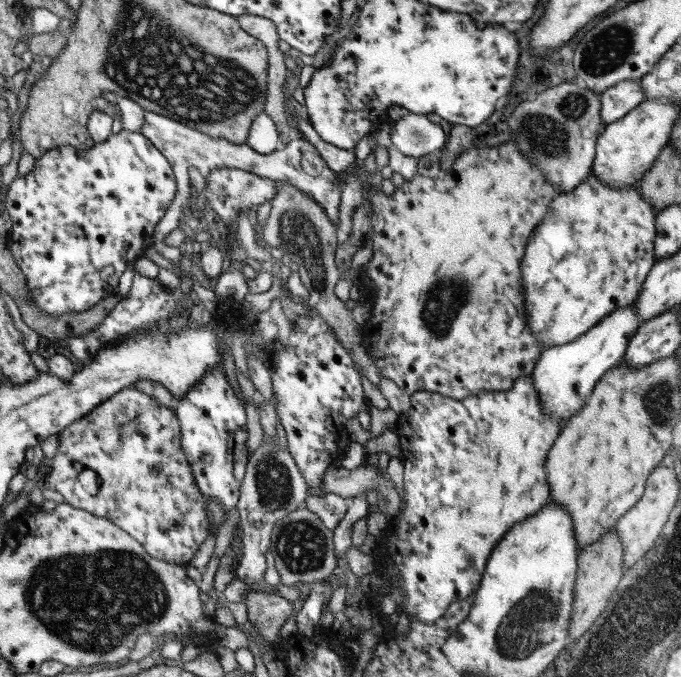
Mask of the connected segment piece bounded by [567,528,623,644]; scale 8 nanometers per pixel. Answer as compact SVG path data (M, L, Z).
M611 528L602 534L595 542L582 548L577 555L577 570L573 585L573 609L571 620L568 622L568 640L580 638L581 634L587 632L589 626L597 621L601 611L608 606L609 597L616 589L617 583L622 575L622 546L617 538L616 531Z

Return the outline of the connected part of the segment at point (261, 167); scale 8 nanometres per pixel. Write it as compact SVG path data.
M144 111L143 125L139 129L139 134L147 138L167 160L176 180L173 201L169 203L165 214L158 220L152 232L152 242L157 247L161 244L161 240L178 225L177 217L180 215L180 209L187 204L189 198L194 197L194 193L189 189L187 183L189 167L199 171L199 174L205 179L205 185L209 172L213 169L221 169L221 167L238 169L269 180L285 181L291 186L295 186L297 190L301 190L301 193L307 194L307 198L313 198L313 202L317 202L317 206L325 211L333 226L335 228L337 226L342 183L336 179L335 173L329 170L327 164L315 153L314 147L311 147L306 141L292 136L284 148L280 148L274 153L261 155L245 144L233 146L229 142L209 138L197 130L186 128L165 118L164 115L149 111Z

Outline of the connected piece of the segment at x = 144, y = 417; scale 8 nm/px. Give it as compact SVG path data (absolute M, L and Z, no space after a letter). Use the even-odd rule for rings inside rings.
M127 386L60 430L57 451L47 467L44 484L57 490L63 496L63 503L109 519L134 538L149 556L185 566L208 535L210 519L205 498L197 488L179 437L179 425L172 410L155 403L138 386ZM81 470L93 470L100 478L96 494L87 494L77 482L76 476Z

